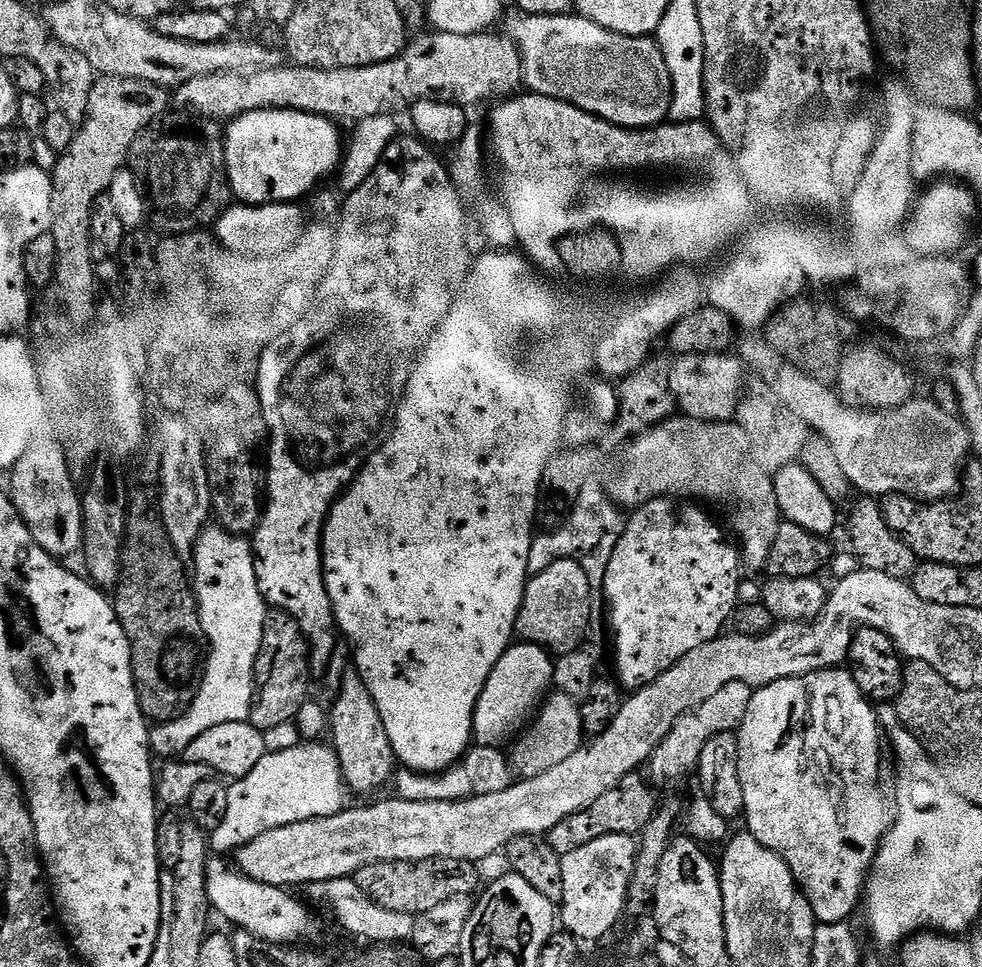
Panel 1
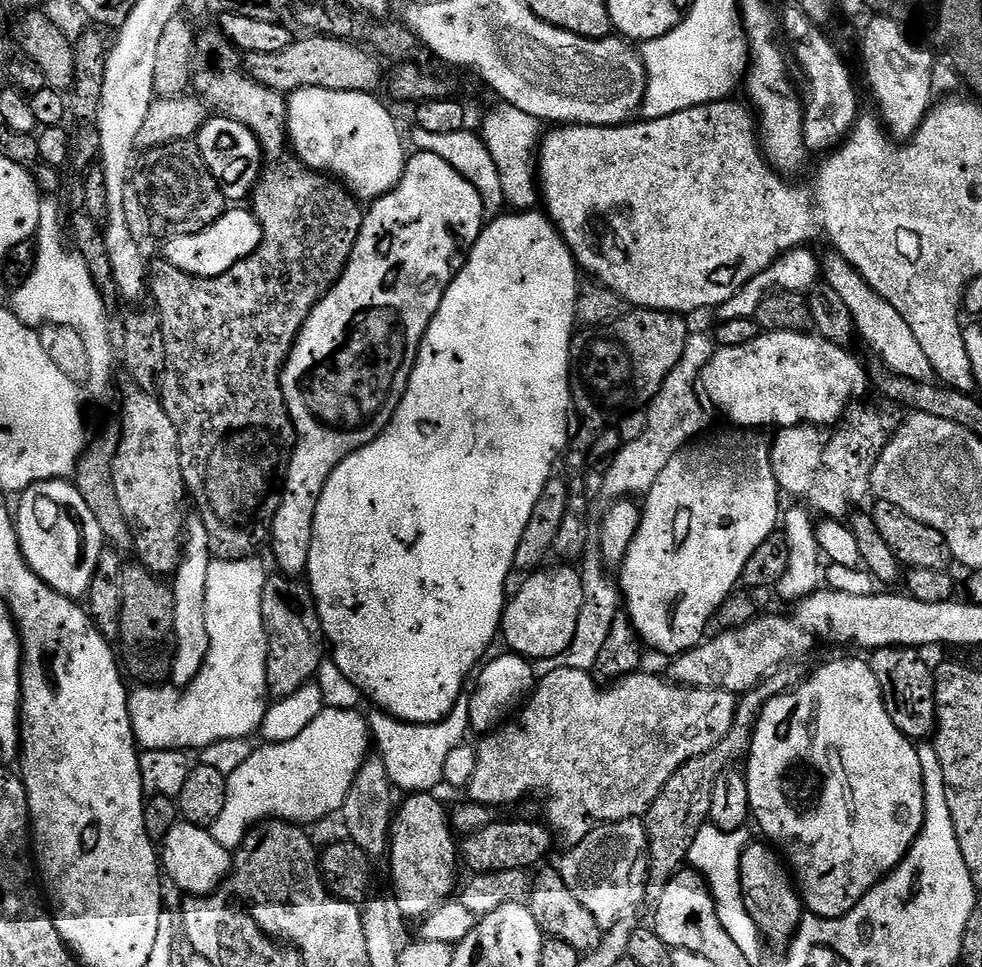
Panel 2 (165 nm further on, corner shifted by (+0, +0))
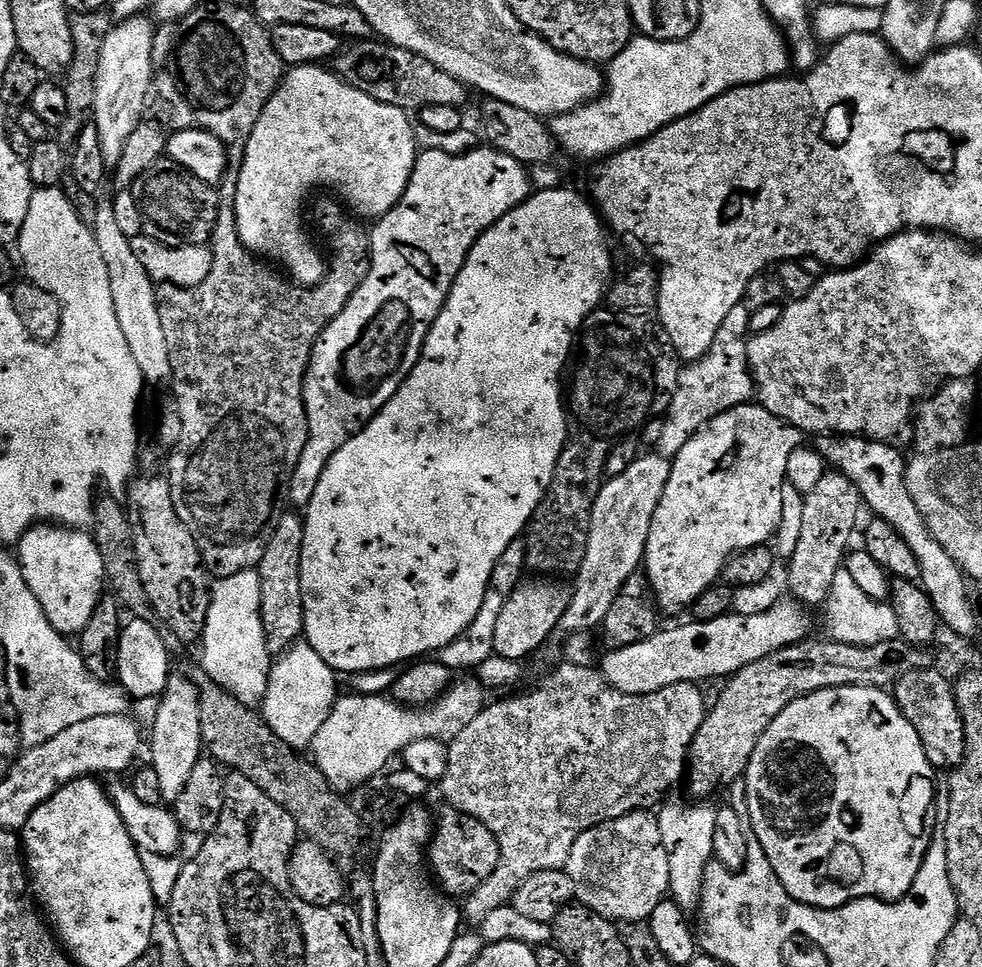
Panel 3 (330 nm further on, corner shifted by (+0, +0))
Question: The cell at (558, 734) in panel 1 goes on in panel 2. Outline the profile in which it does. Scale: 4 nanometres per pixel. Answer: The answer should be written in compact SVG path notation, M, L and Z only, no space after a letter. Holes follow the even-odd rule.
M574 669L555 670L554 674L549 674L538 681L527 697L526 703L519 709L515 718L509 719L499 730L493 730L483 737L481 744L475 745L476 765L474 766L474 778L470 778L466 789L467 795L470 794L471 803L493 806L492 804L512 804L515 800L520 800L523 796L528 796L532 791L545 792L548 795L548 820L546 824L557 837L565 840L565 845L571 846L582 842L586 834L592 831L594 822L597 825L613 824L619 820L635 820L647 817L650 806L654 798L674 778L674 774L686 762L698 758L702 754L709 752L730 730L736 713L737 697L730 692L722 692L715 688L686 688L677 686L671 682L660 684L656 676L647 676L647 671L641 670L631 673L622 680L615 681L608 688L596 689L596 684L591 680L588 672Z

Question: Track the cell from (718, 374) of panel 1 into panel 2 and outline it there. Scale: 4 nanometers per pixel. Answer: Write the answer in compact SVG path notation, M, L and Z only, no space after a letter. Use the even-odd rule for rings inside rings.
M777 330L775 332L764 332L757 338L757 340L751 340L746 342L742 346L734 346L733 348L717 347L712 353L710 362L704 367L702 373L702 392L705 397L710 401L712 399L711 407L713 409L721 408L730 419L736 423L735 427L740 430L764 430L760 428L792 428L795 424L810 424L813 426L825 426L824 424L832 424L836 419L843 417L845 412L849 408L849 405L853 403L854 397L860 398L864 391L868 388L868 376L864 373L864 368L851 356L849 349L842 345L836 345L832 341L825 340L823 336L819 334L811 334L807 336L807 331L804 330Z

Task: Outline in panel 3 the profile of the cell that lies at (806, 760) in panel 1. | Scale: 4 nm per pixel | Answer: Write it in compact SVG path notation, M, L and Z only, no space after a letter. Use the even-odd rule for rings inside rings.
M842 686L818 690L814 694L799 696L794 702L770 722L767 730L756 742L756 749L748 763L748 770L743 777L742 785L748 791L748 808L746 814L752 823L752 834L765 850L773 872L781 880L782 886L798 902L816 908L840 908L843 904L851 904L853 900L901 900L911 892L918 878L918 870L932 845L933 833L928 832L928 815L932 812L932 803L936 800L936 784L932 781L934 769L926 758L926 750L922 750L922 742L918 738L918 730L906 722L895 699L883 688L867 688L866 686Z

